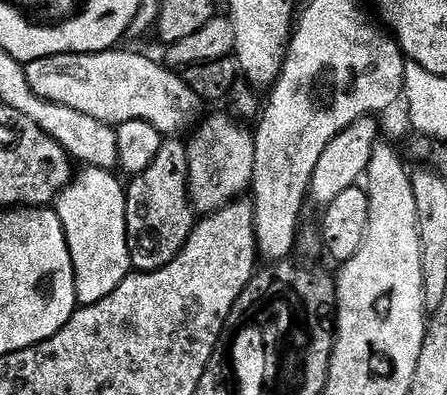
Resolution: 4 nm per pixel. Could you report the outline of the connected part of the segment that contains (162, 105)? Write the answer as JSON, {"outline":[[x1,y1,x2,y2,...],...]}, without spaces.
{"outline":[[121,51,68,52,31,60,25,64,25,77,31,90,47,102,69,106,79,114,91,114,91,118,114,126,142,120,155,126,165,138,181,134,177,132,183,131,193,116,202,115,203,102,194,96,184,75,157,65,149,56]]}

